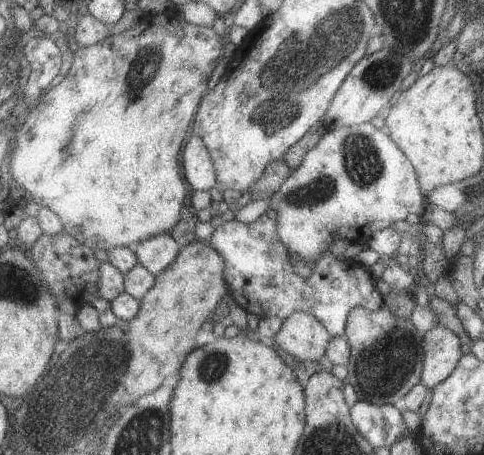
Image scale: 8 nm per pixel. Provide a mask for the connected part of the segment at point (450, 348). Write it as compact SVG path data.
M437 326L424 334L424 360L421 383L434 388L449 377L464 354L461 340L450 329Z

